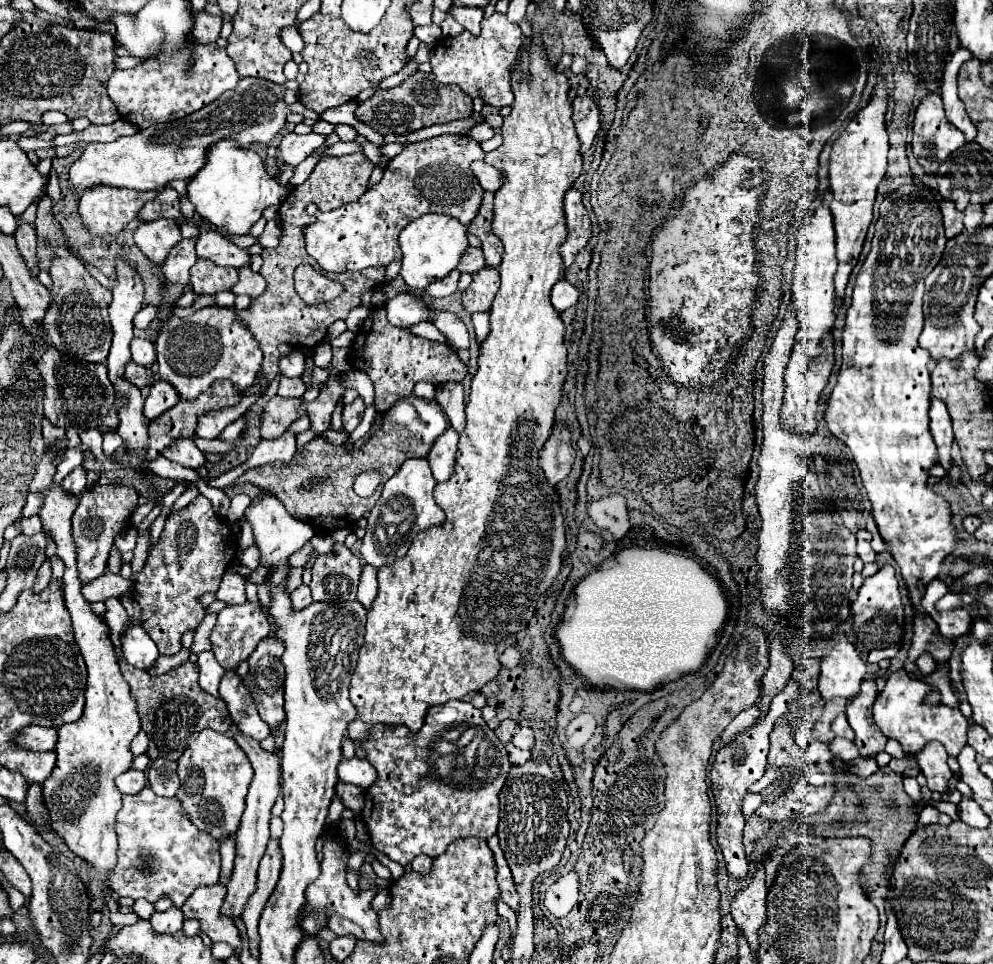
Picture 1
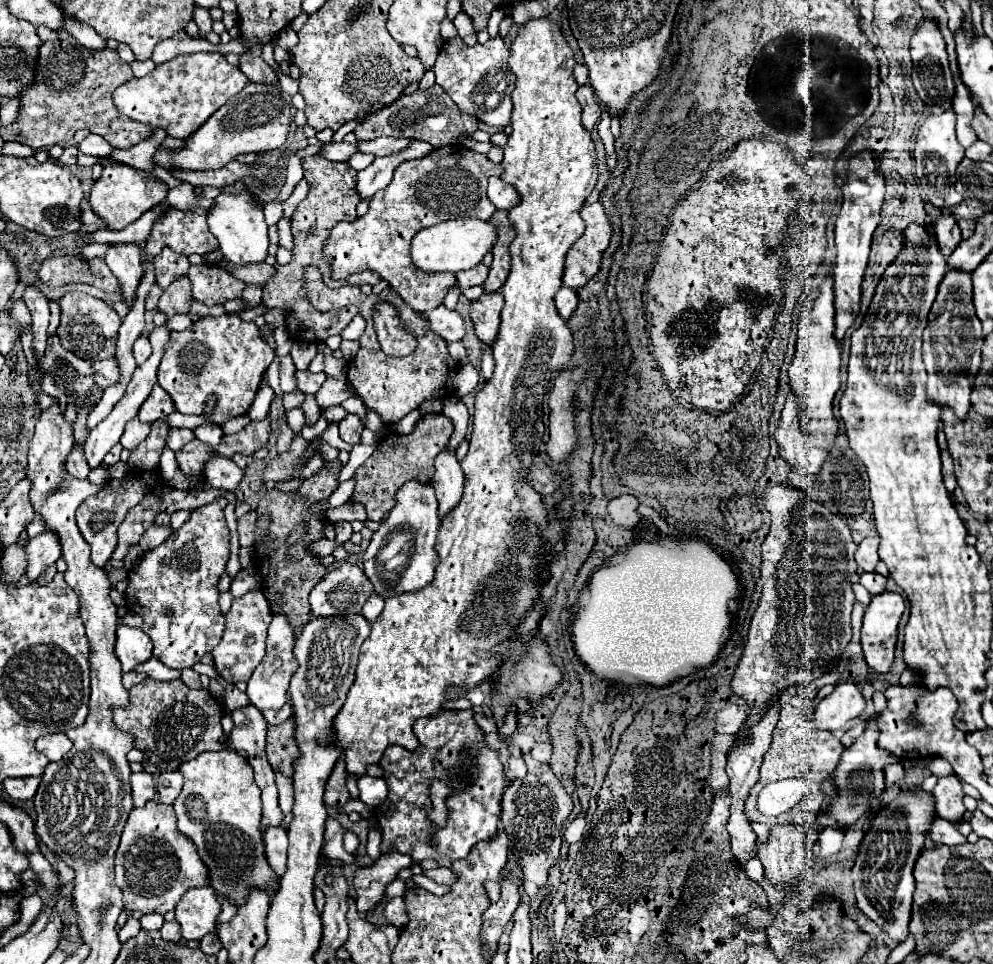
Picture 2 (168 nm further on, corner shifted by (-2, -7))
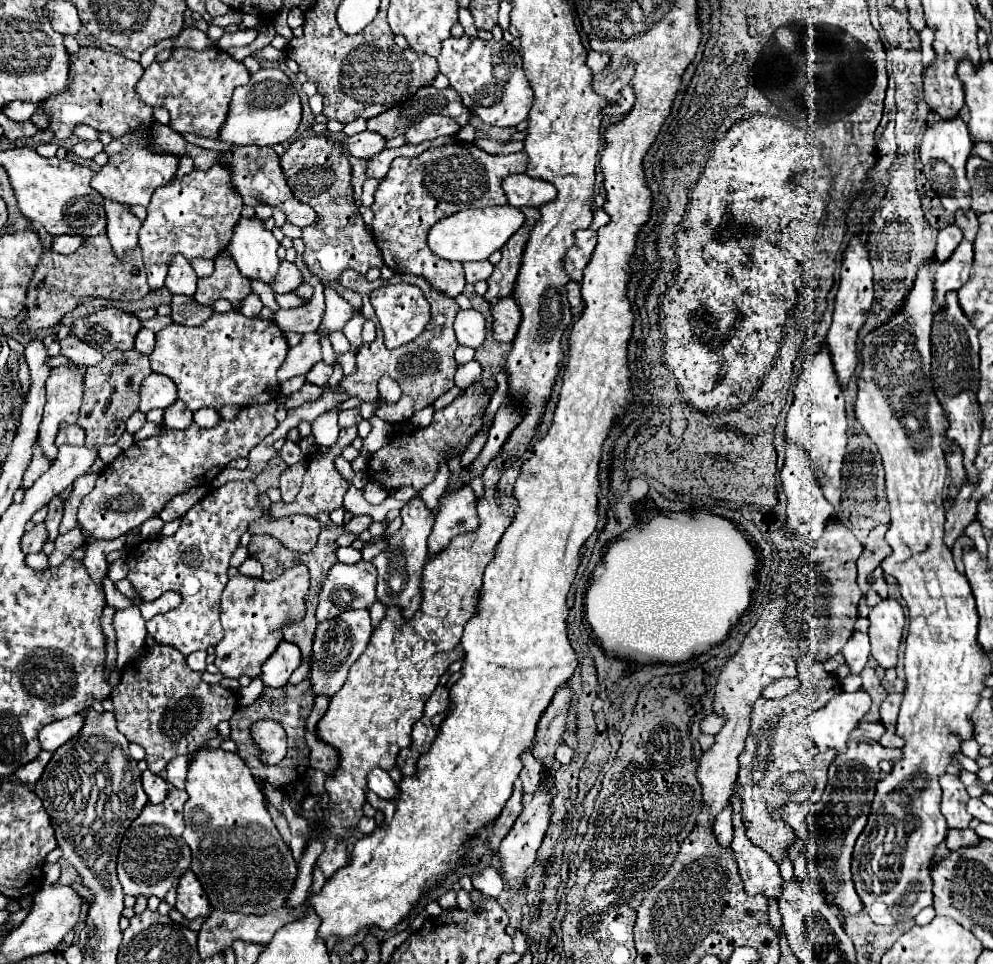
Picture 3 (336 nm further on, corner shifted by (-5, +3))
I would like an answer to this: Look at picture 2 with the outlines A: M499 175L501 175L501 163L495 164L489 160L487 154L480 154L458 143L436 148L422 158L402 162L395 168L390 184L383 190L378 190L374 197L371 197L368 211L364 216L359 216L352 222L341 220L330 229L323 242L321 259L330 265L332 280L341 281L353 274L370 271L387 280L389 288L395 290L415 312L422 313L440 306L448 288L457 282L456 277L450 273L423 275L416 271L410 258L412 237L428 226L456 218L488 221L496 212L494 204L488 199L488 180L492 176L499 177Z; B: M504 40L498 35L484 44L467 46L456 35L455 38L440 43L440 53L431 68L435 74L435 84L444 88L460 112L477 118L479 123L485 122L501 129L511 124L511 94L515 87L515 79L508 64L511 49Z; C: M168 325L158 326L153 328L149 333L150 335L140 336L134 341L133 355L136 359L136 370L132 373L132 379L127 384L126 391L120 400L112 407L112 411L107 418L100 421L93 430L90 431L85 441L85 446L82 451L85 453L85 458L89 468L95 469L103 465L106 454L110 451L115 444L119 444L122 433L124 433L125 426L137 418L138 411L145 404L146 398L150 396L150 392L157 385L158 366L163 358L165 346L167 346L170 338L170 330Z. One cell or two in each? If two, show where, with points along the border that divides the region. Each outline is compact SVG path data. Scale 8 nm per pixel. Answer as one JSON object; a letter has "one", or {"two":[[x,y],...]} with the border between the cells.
{"A":"one","B":"one","C":{"two":[[147,336],[151,351],[137,366]]}}

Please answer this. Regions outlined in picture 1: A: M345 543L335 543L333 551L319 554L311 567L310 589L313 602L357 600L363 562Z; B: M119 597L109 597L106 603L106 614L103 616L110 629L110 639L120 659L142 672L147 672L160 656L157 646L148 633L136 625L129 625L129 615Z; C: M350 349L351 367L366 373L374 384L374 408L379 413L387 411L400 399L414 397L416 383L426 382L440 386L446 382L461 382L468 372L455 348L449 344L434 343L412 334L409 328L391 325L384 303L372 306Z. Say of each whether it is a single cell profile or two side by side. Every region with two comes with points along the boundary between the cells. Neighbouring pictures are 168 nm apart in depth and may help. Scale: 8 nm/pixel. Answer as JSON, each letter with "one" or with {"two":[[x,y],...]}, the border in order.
{"A":"one","B":{"two":[[129,625],[119,635],[120,654]]},"C":"one"}

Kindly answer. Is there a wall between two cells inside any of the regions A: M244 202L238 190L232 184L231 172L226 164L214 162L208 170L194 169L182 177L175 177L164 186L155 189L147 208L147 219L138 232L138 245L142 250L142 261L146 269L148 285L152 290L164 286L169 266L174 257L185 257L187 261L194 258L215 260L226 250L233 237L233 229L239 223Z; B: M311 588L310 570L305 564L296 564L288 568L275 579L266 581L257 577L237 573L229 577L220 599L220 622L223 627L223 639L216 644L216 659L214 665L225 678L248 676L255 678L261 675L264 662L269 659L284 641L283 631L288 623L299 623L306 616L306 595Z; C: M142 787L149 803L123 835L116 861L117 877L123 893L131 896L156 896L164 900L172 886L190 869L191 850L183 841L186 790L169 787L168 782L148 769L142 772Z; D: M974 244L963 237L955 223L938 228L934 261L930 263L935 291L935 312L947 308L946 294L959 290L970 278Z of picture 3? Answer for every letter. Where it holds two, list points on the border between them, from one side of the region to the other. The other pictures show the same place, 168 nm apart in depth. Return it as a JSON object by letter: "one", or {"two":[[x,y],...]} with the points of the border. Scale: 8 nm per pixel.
{"A":"one","B":"one","C":{"two":[[169,787],[163,801],[149,803]]},"D":{"two":[[964,239],[945,261],[934,261]]}}

